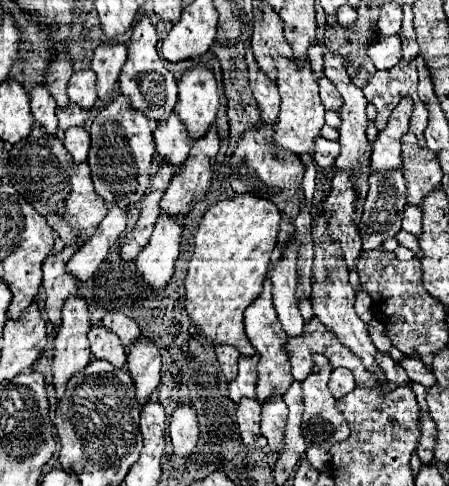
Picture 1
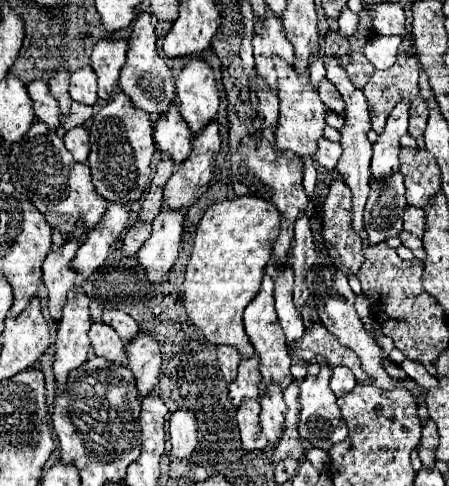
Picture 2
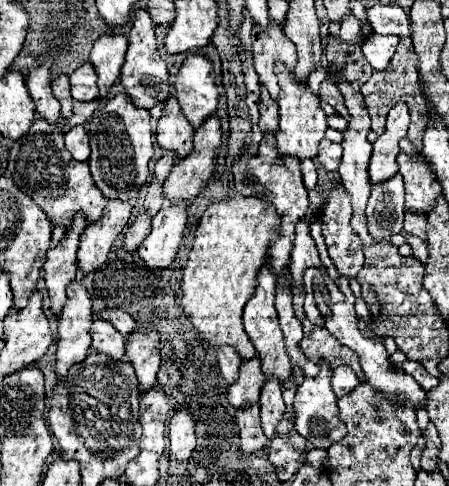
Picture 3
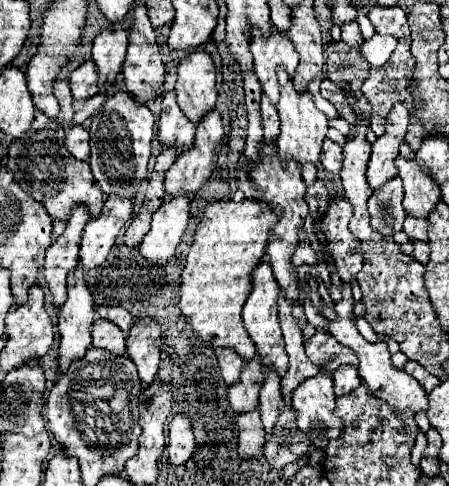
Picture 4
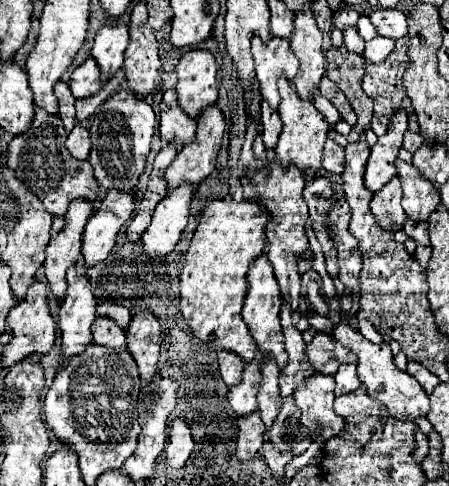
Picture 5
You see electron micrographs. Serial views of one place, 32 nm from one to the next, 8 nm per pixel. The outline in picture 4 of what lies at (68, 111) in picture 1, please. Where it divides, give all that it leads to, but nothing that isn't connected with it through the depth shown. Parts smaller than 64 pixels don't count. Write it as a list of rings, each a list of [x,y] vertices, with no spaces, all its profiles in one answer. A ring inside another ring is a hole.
[[[98,94],[96,98],[92,98],[92,100],[76,100],[74,102],[74,118],[72,118],[72,124],[82,124],[84,120],[88,120],[92,114],[94,114],[94,110],[96,108],[100,108],[104,102],[106,102],[106,98],[108,96],[104,96],[104,94]]]

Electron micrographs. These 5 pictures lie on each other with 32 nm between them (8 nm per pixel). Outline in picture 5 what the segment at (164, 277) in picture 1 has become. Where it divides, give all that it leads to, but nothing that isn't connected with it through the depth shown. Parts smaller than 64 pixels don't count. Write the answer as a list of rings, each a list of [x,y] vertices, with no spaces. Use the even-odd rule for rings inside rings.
[[[180,186],[176,192],[170,192],[152,214],[148,232],[142,236],[144,254],[150,258],[164,260],[180,240],[188,224],[188,210],[192,200],[192,188]]]

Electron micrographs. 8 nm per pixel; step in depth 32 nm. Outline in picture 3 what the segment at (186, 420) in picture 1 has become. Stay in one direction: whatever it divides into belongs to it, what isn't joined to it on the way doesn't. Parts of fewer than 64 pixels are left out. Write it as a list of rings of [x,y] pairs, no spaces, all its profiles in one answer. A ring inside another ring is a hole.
[[[174,412],[170,418],[170,458],[188,460],[196,448],[194,418],[188,412]]]

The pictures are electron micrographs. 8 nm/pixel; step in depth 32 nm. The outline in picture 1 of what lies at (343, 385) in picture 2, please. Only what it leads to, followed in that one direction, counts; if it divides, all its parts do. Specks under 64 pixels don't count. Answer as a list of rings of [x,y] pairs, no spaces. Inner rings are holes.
[[[336,368],[332,372],[330,380],[328,380],[328,388],[330,388],[330,392],[332,392],[335,399],[340,399],[342,396],[350,394],[356,388],[352,372],[348,372],[346,368]]]

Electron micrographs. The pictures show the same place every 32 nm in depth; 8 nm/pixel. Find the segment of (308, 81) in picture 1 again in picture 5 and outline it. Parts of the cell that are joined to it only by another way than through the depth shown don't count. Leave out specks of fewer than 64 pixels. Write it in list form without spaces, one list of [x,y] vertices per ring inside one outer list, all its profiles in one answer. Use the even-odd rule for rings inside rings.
[[[284,74],[278,80],[278,88],[280,88],[280,104],[278,104],[278,114],[282,118],[282,132],[278,138],[278,146],[276,146],[276,156],[280,164],[296,164],[302,172],[306,168],[314,168],[316,172],[322,168],[320,164],[320,156],[322,156],[322,148],[324,148],[324,140],[328,136],[328,122],[326,118],[314,108],[312,100],[304,100],[296,94],[294,86],[288,84],[288,80],[284,78]]]

